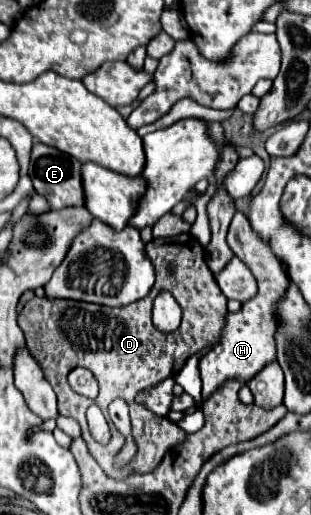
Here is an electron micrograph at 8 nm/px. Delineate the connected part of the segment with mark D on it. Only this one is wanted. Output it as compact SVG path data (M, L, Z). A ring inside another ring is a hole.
M190 233L152 239L150 243L146 243L146 253L156 269L156 283L148 297L140 301L114 309L94 303L48 301L46 297L34 297L24 305L24 309L18 315L18 325L24 331L26 347L32 353L32 357L40 363L44 377L48 379L58 397L58 413L74 417L80 423L82 439L86 441L92 457L110 477L126 477L128 473L152 471L164 457L168 445L176 445L176 441L182 441L186 437L186 433L180 433L180 429L176 429L174 423L158 419L154 413L138 405L134 399L142 389L148 389L160 383L162 379L176 375L190 355L198 353L208 345L216 345L220 329L224 327L224 313L228 311L226 297L220 293L214 275L206 265L206 253ZM170 263L176 265L172 273L166 271ZM162 289L170 291L182 307L182 323L172 333L164 333L152 325L152 301ZM76 367L90 369L100 385L98 405L102 407L112 431L112 439L106 445L96 443L88 431L86 409L92 401L84 395L78 395L68 385L68 373ZM114 399L124 399L128 403L132 439L138 447L132 461L120 469L114 465L114 457L124 447L126 437L114 427L114 423L108 417L108 405Z

